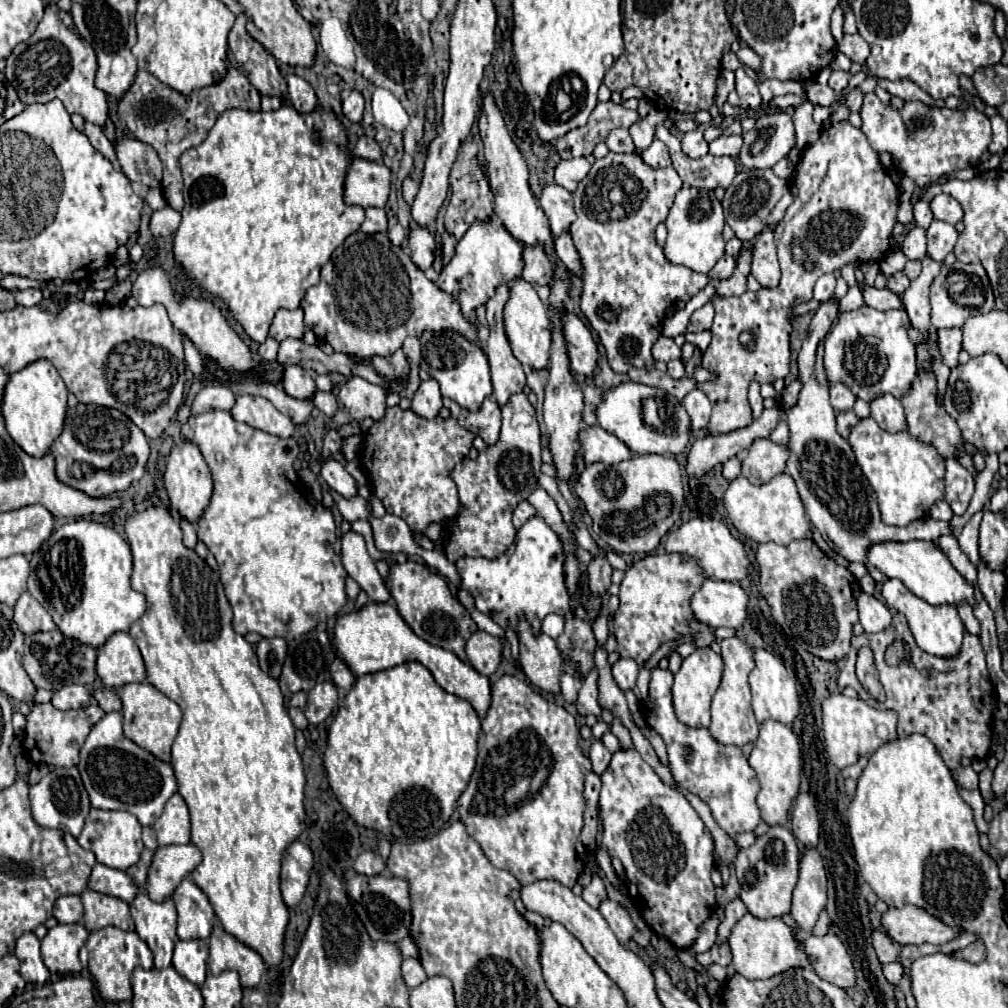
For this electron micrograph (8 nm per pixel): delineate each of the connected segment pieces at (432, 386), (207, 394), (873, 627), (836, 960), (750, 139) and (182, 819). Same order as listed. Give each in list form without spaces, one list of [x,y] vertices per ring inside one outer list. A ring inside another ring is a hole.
[[[437,380],[421,382],[419,390],[415,392],[411,400],[411,410],[423,418],[435,418],[441,410],[441,392]]]
[[[205,386],[199,390],[191,404],[191,414],[203,414],[209,410],[231,410],[235,404],[235,394],[223,386]]]
[[[871,594],[859,596],[859,622],[865,632],[881,632],[891,626],[893,616],[885,604],[881,604]]]
[[[833,932],[827,936],[809,936],[805,940],[805,950],[809,956],[815,956],[813,970],[817,976],[843,990],[855,988],[855,970],[851,958],[843,942]]]
[[[777,110],[761,114],[755,128],[743,134],[739,160],[749,170],[773,168],[795,146],[795,130],[789,114]]]
[[[173,794],[165,804],[165,812],[155,820],[153,830],[159,846],[189,844],[189,810],[181,794]]]

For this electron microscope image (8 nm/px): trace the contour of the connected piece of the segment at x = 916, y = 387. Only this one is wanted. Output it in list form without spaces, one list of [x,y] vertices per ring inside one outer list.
[[[919,372],[917,384],[913,384],[909,396],[905,396],[905,400],[901,400],[903,408],[905,408],[905,416],[907,416],[907,426],[909,426],[909,434],[917,440],[925,440],[929,444],[933,444],[937,448],[937,452],[941,452],[941,456],[955,456],[953,450],[955,446],[963,446],[963,450],[967,454],[973,454],[975,448],[969,448],[969,444],[965,444],[961,440],[961,432],[955,424],[955,420],[945,412],[943,404],[935,402],[935,376],[933,374],[923,374]]]

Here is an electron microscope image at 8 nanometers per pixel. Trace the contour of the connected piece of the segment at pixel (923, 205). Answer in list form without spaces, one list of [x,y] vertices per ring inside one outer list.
[[[919,200],[913,207],[914,221],[917,226],[927,228],[933,222],[933,212],[929,208],[929,204],[923,200]]]

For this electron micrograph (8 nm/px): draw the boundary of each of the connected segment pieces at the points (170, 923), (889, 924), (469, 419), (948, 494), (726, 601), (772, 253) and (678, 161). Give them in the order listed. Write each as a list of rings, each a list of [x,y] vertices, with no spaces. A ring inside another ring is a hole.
[[[139,892],[129,906],[135,932],[147,942],[155,956],[155,968],[171,966],[173,946],[177,942],[177,910],[173,900],[153,902],[145,892]]]
[[[905,904],[903,908],[889,908],[881,916],[881,926],[887,932],[887,936],[899,944],[947,944],[957,936],[955,928],[949,928],[941,924],[935,916],[929,916],[927,912],[921,912],[921,908]]]
[[[443,398],[443,404],[451,410],[451,416],[471,432],[477,432],[485,440],[487,446],[495,446],[499,440],[499,430],[501,430],[501,410],[495,400],[485,400],[479,410],[471,412],[461,408],[455,400]]]
[[[945,458],[945,468],[947,468],[945,500],[951,506],[951,510],[957,516],[961,516],[961,514],[965,514],[965,510],[973,498],[975,478],[955,458]]]
[[[707,578],[691,600],[697,620],[719,628],[741,628],[749,614],[749,596],[739,582]]]
[[[763,230],[757,240],[751,244],[753,260],[751,274],[765,288],[775,288],[779,282],[779,264],[777,264],[777,246],[773,242],[773,232]]]
[[[665,126],[657,128],[657,138],[669,146],[673,168],[681,176],[683,186],[715,190],[715,188],[729,188],[729,184],[733,182],[733,178],[737,174],[737,166],[735,166],[733,158],[729,158],[729,156],[717,158],[717,156],[707,154],[699,160],[693,160],[687,154],[683,154],[683,150],[679,146],[679,138],[669,134],[669,130]]]

